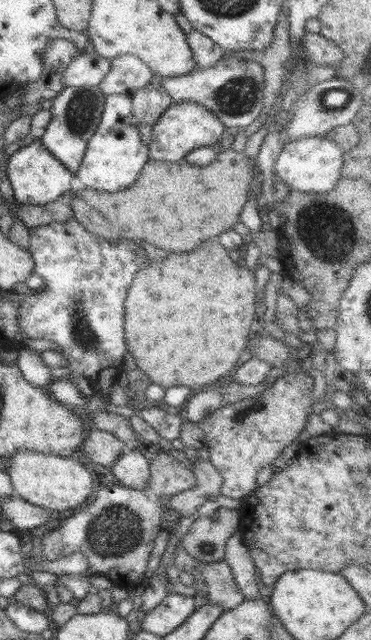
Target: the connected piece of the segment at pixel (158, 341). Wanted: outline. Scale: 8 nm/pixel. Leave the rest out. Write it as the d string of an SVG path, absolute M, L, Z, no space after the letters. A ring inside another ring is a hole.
M217 239L209 240L200 250L188 254L171 253L166 258L150 261L150 266L140 270L131 282L124 303L125 341L137 368L148 375L150 383L164 389L186 386L197 392L219 383L235 369L238 358L247 347L250 326L256 314L255 290L254 271L236 266L232 253ZM154 270L164 270L164 278L154 278L158 276Z

